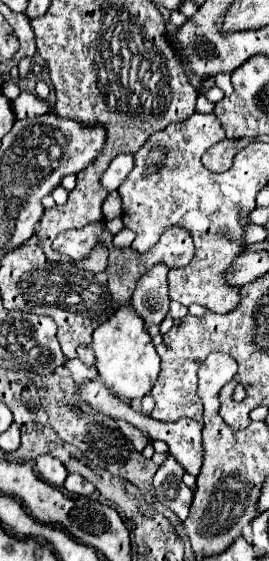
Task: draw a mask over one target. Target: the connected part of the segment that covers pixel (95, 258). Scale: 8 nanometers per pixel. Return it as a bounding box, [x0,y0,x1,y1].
[79,246,107,274]

